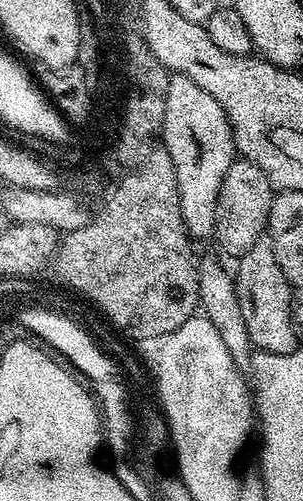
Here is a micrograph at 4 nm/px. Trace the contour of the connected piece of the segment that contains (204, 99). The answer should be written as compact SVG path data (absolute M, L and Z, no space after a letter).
M172 74L165 101L162 137L162 146L166 147L173 161L187 233L195 241L210 240L215 234L215 214L221 181L225 181L225 173L229 173L237 158L234 134L225 110L197 82L191 81L187 76Z

